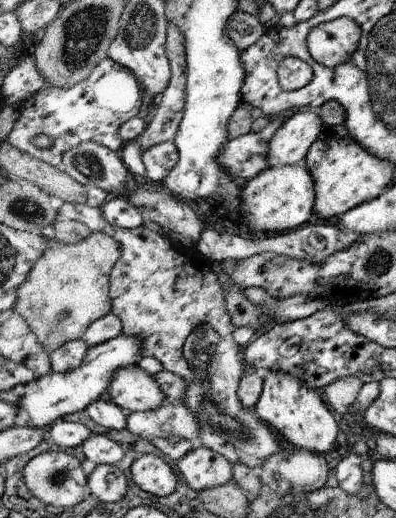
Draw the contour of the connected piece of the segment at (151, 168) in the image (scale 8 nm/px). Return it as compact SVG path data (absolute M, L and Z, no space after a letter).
M166 141L147 148L142 155L146 176L152 181L162 182L178 163L178 146L173 141Z

